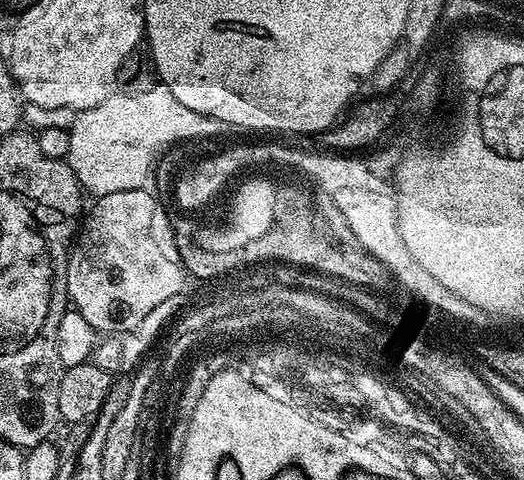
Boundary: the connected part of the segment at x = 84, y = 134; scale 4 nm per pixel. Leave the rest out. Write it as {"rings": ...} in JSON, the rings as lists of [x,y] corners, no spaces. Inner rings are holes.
{"rings":[[[163,85],[132,99],[111,99],[103,107],[86,109],[76,117],[79,123],[67,128],[69,151],[66,162],[81,188],[92,197],[139,191],[151,177],[156,158],[167,147],[184,143],[187,139],[212,139],[226,131],[225,123],[194,113],[194,109],[186,109],[186,105],[182,105],[182,101]]]}

